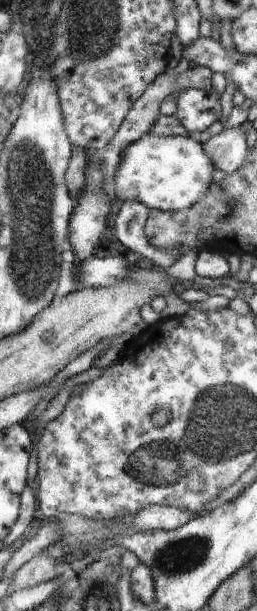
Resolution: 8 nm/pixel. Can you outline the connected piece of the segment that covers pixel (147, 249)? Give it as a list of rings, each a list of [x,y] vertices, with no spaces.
[[[125,201],[112,222],[115,228],[115,236],[123,246],[141,254],[143,258],[151,260],[155,268],[159,267],[166,272],[179,259],[181,254],[158,249],[149,244],[144,233],[149,211],[150,209],[137,201]]]

